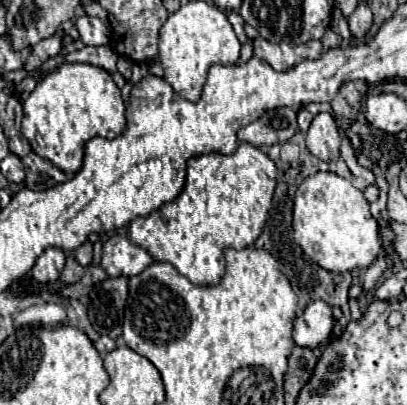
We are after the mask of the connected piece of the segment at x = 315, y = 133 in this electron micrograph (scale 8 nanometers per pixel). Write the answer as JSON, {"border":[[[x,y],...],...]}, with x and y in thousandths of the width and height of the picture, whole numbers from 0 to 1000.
{"border":[[[789,277],[769,291],[749,346],[759,375],[784,395],[828,395],[838,380],[838,336],[828,326],[818,286],[803,277]]]}

